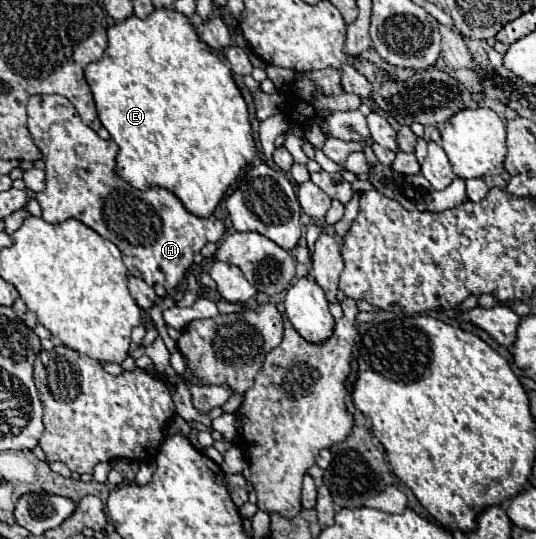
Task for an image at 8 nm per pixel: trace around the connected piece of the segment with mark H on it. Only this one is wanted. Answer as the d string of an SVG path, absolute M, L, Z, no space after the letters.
M34 95L34 97L28 101L28 107L26 107L26 109L28 109L28 131L30 131L32 139L34 139L34 145L36 145L38 151L42 153L44 163L46 163L46 169L44 169L44 171L46 171L46 189L36 195L36 201L38 201L40 207L42 207L42 219L44 219L44 221L54 223L54 225L56 225L56 223L62 223L62 221L66 221L66 219L78 219L78 221L82 221L84 225L88 225L90 229L94 229L98 235L110 239L110 241L120 249L122 261L124 261L124 265L126 265L126 269L128 269L130 275L144 279L148 285L150 285L150 283L162 285L162 287L166 287L168 293L174 291L174 287L180 283L180 279L184 277L184 273L190 269L194 253L200 251L206 243L218 243L218 241L224 237L224 221L222 221L222 219L216 219L214 215L212 215L212 217L196 217L196 215L192 215L172 191L168 191L168 189L164 189L164 187L150 187L150 189L146 189L146 191L140 191L140 189L134 189L132 185L128 185L124 179L120 179L118 173L116 173L116 143L114 143L114 141L104 141L104 139L100 139L86 123L82 123L80 115L74 111L74 105L72 105L66 97L60 97L60 95Z

